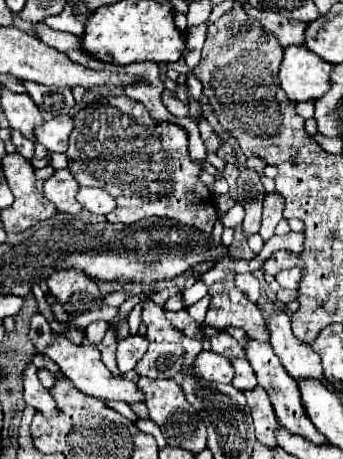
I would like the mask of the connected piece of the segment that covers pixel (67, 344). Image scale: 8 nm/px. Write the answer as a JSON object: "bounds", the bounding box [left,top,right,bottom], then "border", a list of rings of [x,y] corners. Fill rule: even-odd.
{"bounds":[28,312,142,402],"border":[[[38,312],[32,316],[30,320],[30,328],[28,328],[28,338],[34,344],[34,348],[50,358],[52,362],[56,362],[60,366],[60,370],[64,372],[64,376],[84,394],[88,396],[96,396],[96,398],[108,398],[108,400],[122,400],[122,402],[142,402],[142,392],[136,388],[134,382],[126,380],[126,378],[114,378],[110,374],[110,370],[104,366],[104,362],[100,360],[100,352],[96,346],[78,346],[74,342],[70,342],[64,334],[54,332],[50,328],[50,324],[46,322],[46,318]]]}

